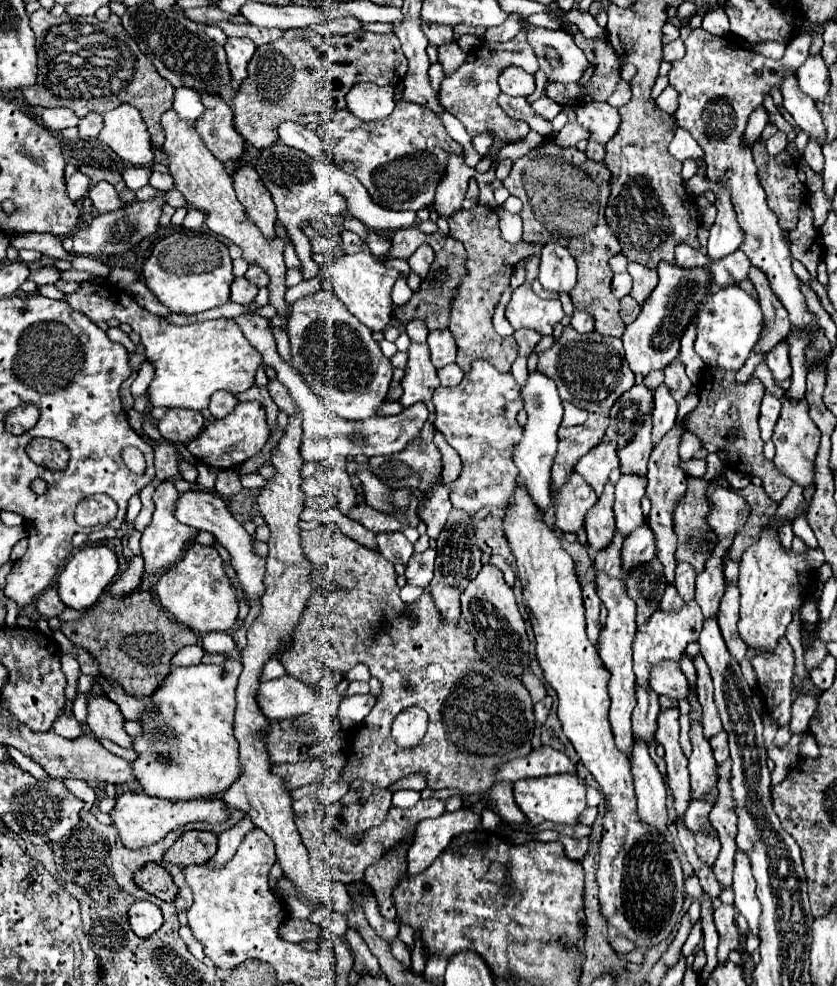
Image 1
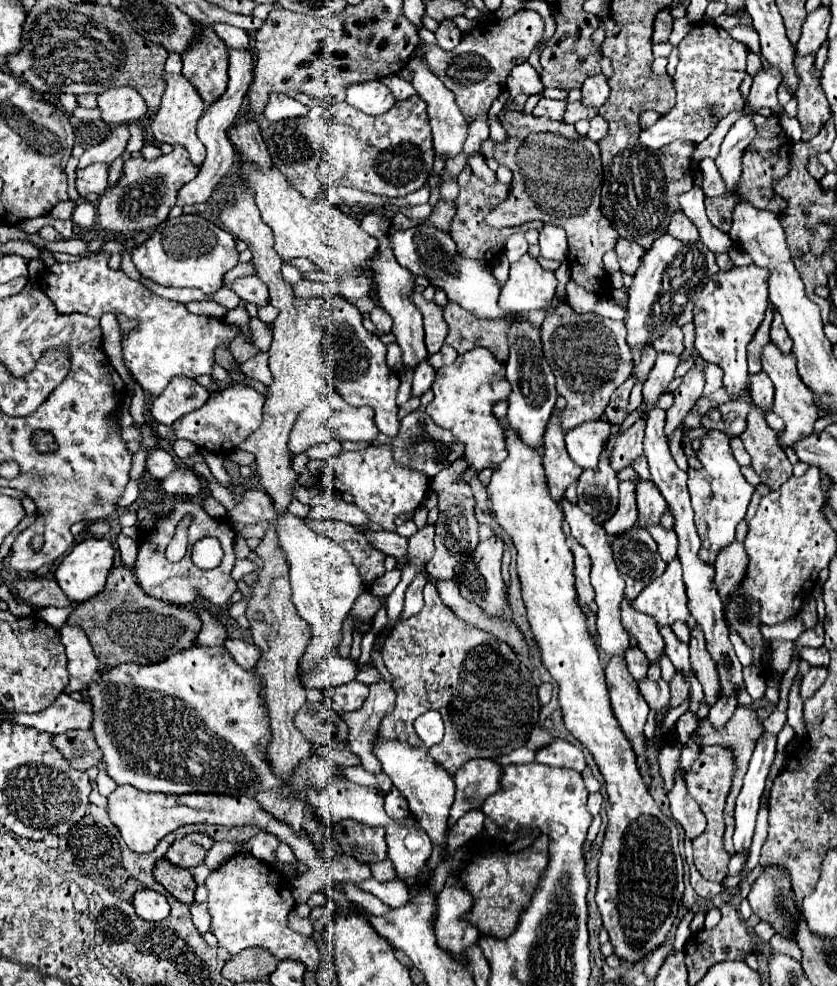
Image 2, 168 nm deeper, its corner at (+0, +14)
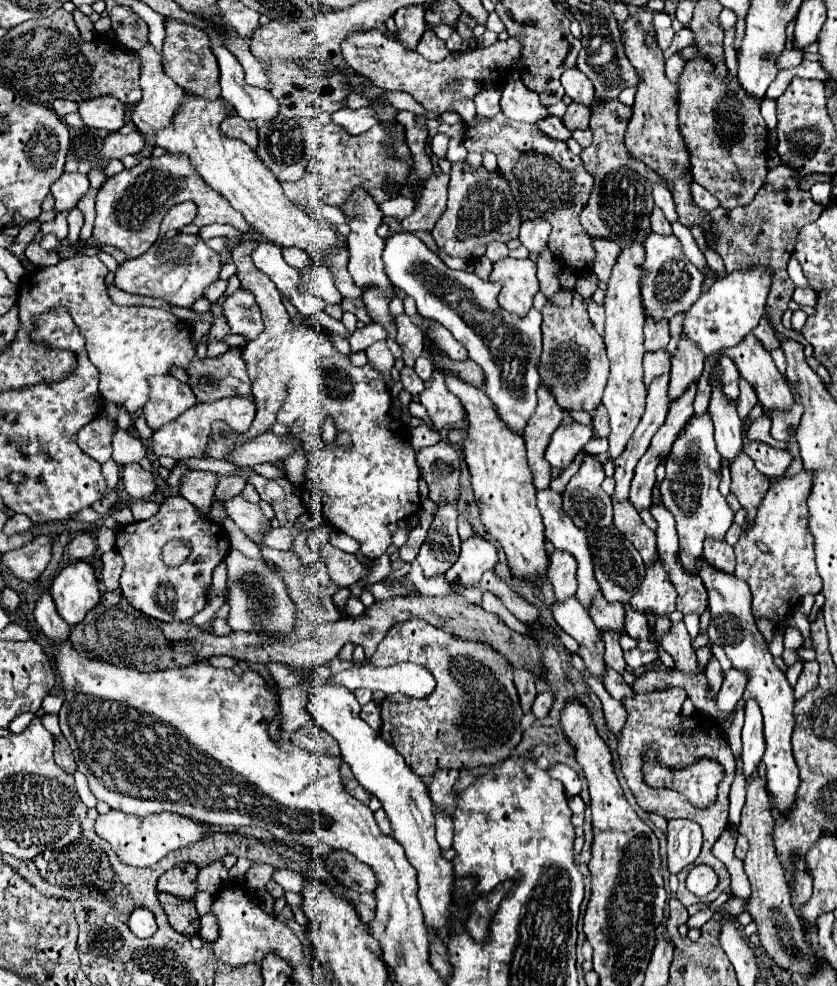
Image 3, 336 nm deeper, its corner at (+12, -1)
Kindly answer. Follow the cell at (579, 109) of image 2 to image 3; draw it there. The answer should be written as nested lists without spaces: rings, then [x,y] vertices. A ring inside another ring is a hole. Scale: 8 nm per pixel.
[[[570,103],[568,111],[562,117],[566,129],[570,129],[570,131],[588,129],[588,119],[590,119],[590,107],[584,107],[578,103]]]

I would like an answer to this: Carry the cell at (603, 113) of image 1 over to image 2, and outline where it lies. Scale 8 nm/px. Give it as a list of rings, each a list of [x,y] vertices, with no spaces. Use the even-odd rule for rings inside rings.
[[[604,74],[588,76],[582,84],[582,100],[584,104],[594,106],[594,108],[600,108],[600,104],[604,104],[604,98],[608,98],[608,92],[610,88]]]

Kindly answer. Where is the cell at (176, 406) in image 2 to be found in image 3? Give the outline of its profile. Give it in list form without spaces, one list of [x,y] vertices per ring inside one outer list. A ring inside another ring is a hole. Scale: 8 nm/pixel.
[[[172,375],[152,377],[150,381],[150,401],[144,405],[144,419],[152,431],[170,423],[186,409],[196,405],[194,391],[174,379]]]

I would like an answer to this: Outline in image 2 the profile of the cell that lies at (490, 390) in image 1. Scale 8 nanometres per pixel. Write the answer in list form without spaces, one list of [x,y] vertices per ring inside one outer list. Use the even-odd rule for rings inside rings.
[[[474,348],[472,352],[458,356],[454,364],[436,372],[432,392],[434,400],[426,406],[426,412],[438,426],[450,430],[466,446],[464,458],[470,462],[470,468],[464,474],[464,480],[472,480],[480,468],[494,468],[508,456],[504,430],[500,420],[496,420],[492,414],[492,406],[506,400],[510,392],[508,380],[504,380],[504,364],[496,364],[496,360],[492,360],[484,348]]]

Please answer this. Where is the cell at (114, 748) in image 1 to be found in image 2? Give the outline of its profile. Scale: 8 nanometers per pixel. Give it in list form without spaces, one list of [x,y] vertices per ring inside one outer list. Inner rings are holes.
[[[60,694],[58,700],[38,714],[12,714],[10,720],[22,726],[34,726],[50,734],[60,734],[72,728],[88,728],[92,712],[88,702],[76,702],[68,694]]]

